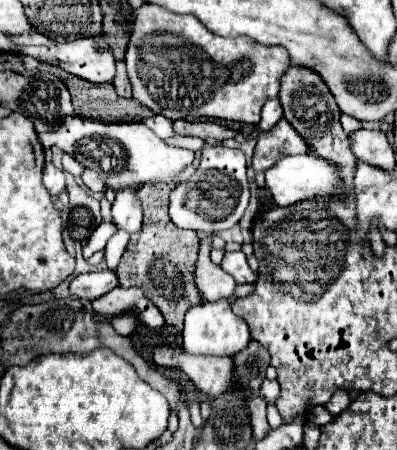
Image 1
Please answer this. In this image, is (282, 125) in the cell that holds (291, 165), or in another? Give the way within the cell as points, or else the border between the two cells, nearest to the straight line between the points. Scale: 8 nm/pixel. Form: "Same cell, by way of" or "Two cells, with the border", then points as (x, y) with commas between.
Two cells, with the border (265, 173), (266, 171), (269, 171), (269, 168), (273, 167), (273, 164), (276, 164), (281, 158), (284, 158), (285, 156), (303, 155), (310, 153)

